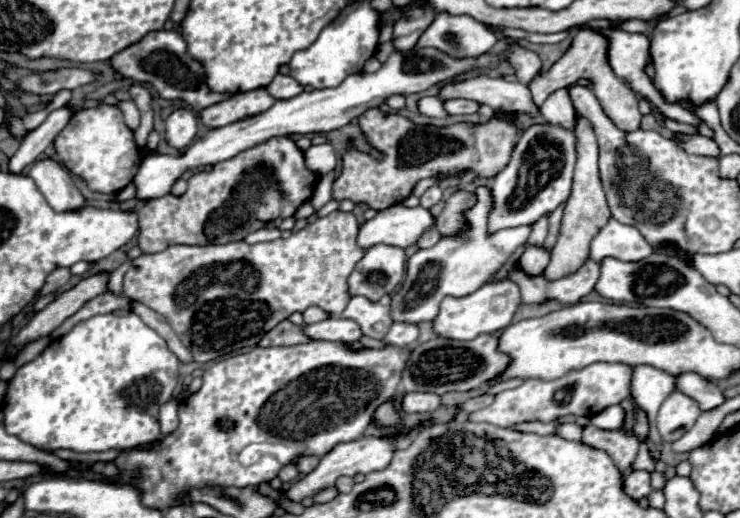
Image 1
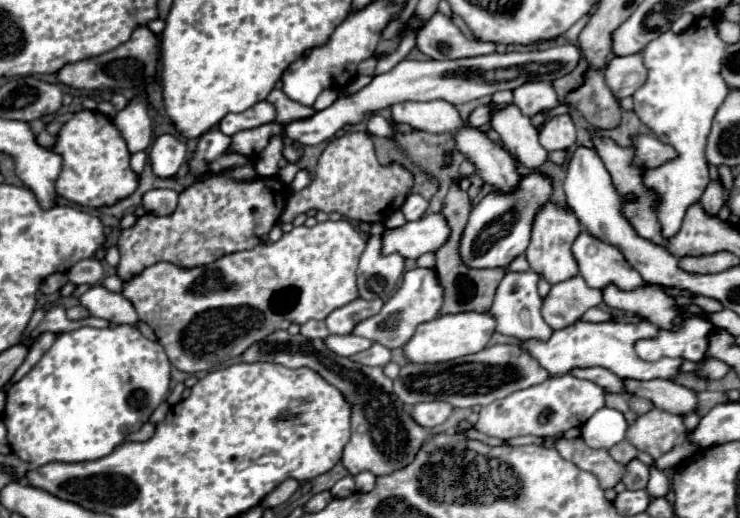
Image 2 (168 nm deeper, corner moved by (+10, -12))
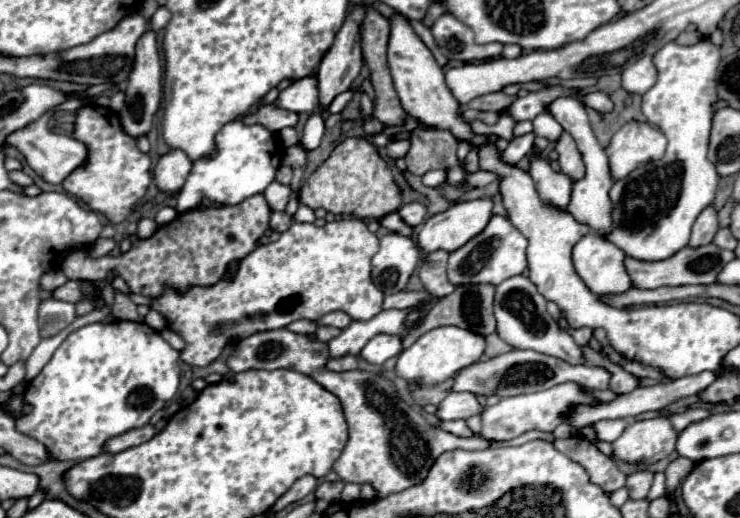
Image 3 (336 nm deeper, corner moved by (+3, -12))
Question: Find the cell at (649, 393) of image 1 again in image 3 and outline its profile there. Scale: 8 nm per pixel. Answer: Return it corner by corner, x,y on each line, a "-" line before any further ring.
519,274
519,276
507,278
505,282
501,282
495,292
495,320
497,320
499,338
511,344
513,348
537,350
541,354
565,360
571,366
587,364
587,360
583,358
581,346
577,346
575,340
559,328
553,316
545,310
545,304
547,300
539,294
535,284
527,276

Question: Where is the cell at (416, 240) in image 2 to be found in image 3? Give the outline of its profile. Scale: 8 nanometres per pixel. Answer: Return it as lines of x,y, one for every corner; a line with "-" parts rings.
469,200
453,204
449,210
431,216
423,224
417,246
427,254
435,250
453,252
461,248
487,226
487,220
493,216
491,208
491,200

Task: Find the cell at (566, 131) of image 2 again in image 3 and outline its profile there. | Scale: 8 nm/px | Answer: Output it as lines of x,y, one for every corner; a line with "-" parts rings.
563,132
555,144
555,150
559,152
559,164
561,172
567,174
571,180
577,180
583,176
583,162
577,150
575,140
571,140
569,132

